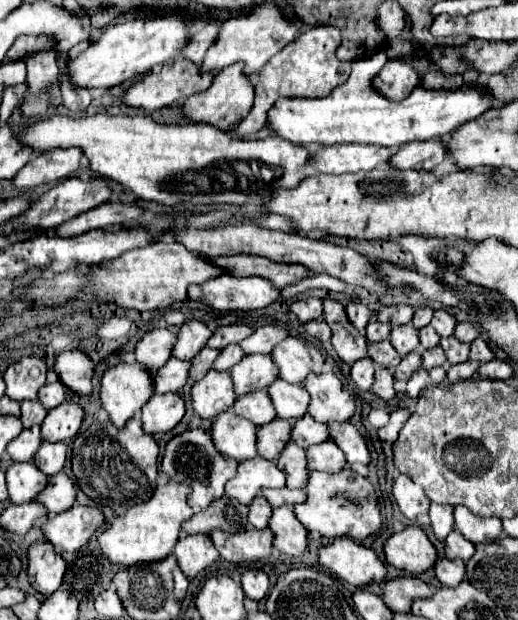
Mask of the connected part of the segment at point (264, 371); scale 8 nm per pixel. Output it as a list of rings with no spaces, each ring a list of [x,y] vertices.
[[[245,355],[235,369],[231,369],[231,381],[237,395],[245,395],[257,389],[267,389],[277,379],[277,367],[269,355]]]

